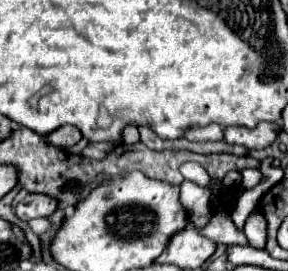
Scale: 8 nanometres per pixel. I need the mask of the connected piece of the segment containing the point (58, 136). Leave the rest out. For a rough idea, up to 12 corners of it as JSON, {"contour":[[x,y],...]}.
{"contour":[[61,126],[45,138],[69,150],[81,140],[75,126]]}

